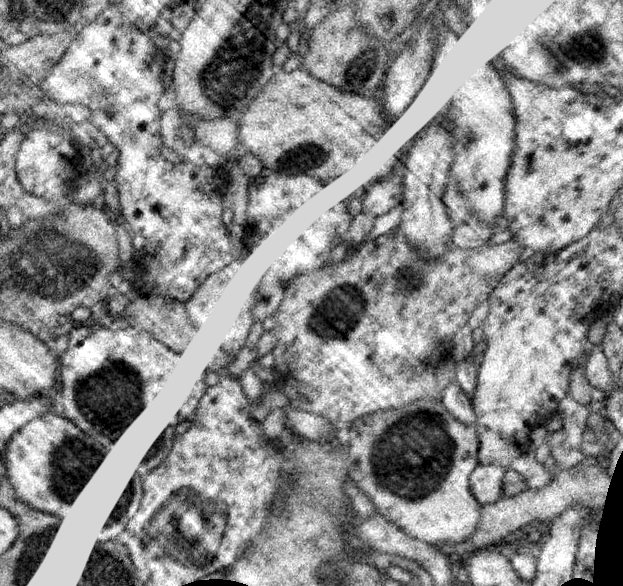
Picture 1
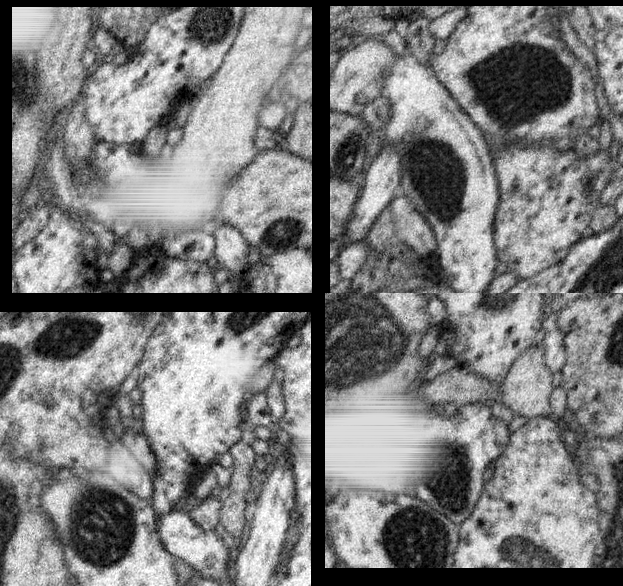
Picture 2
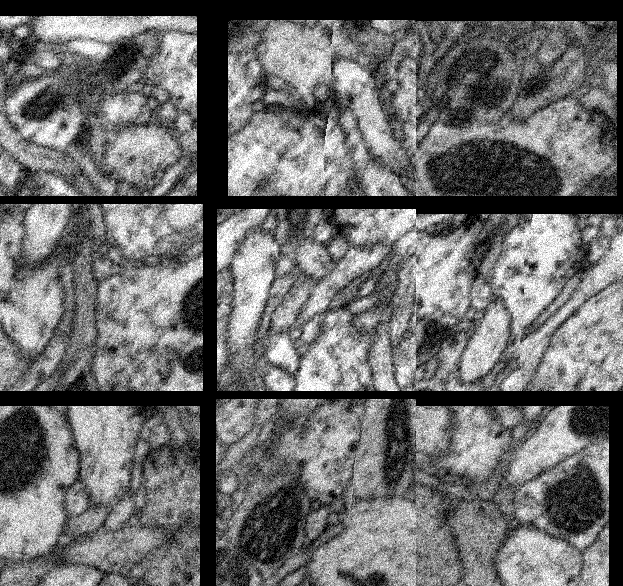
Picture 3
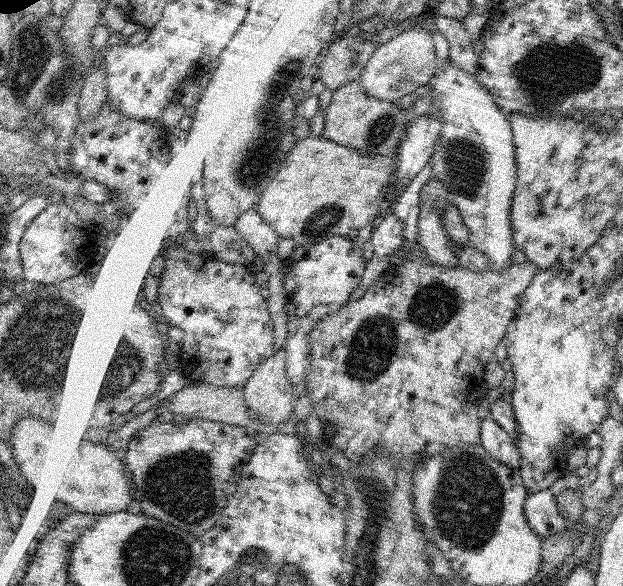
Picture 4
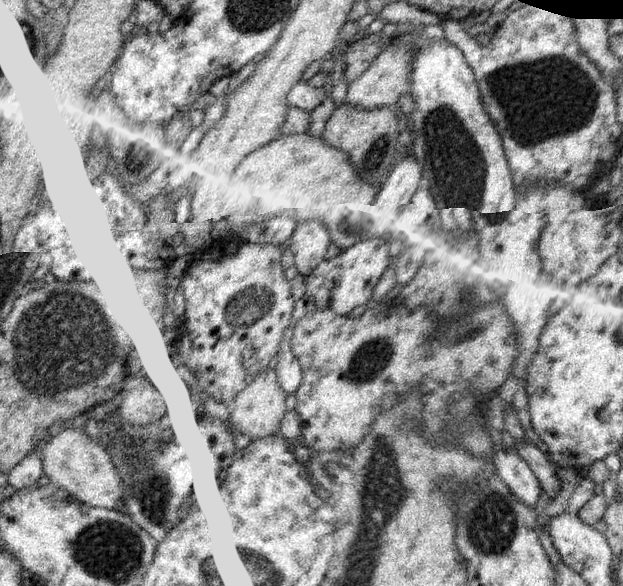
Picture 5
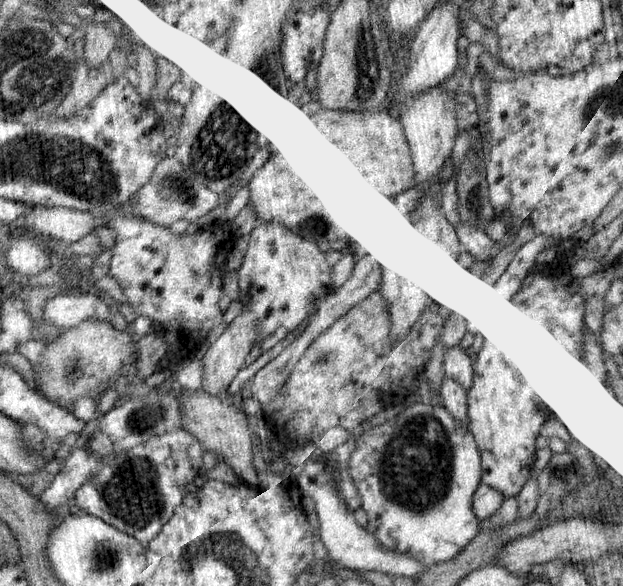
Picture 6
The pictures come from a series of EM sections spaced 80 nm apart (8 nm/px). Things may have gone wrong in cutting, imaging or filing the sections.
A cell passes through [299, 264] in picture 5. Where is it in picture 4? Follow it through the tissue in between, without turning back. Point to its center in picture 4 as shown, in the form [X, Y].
[264, 240]

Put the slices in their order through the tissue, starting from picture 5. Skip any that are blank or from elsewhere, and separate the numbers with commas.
5, 2, 4, 1, 6, 3

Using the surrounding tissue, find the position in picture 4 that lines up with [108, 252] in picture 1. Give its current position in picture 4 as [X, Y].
[156, 346]

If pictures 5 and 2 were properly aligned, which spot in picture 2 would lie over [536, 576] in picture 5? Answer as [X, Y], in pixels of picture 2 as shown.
[160, 580]

